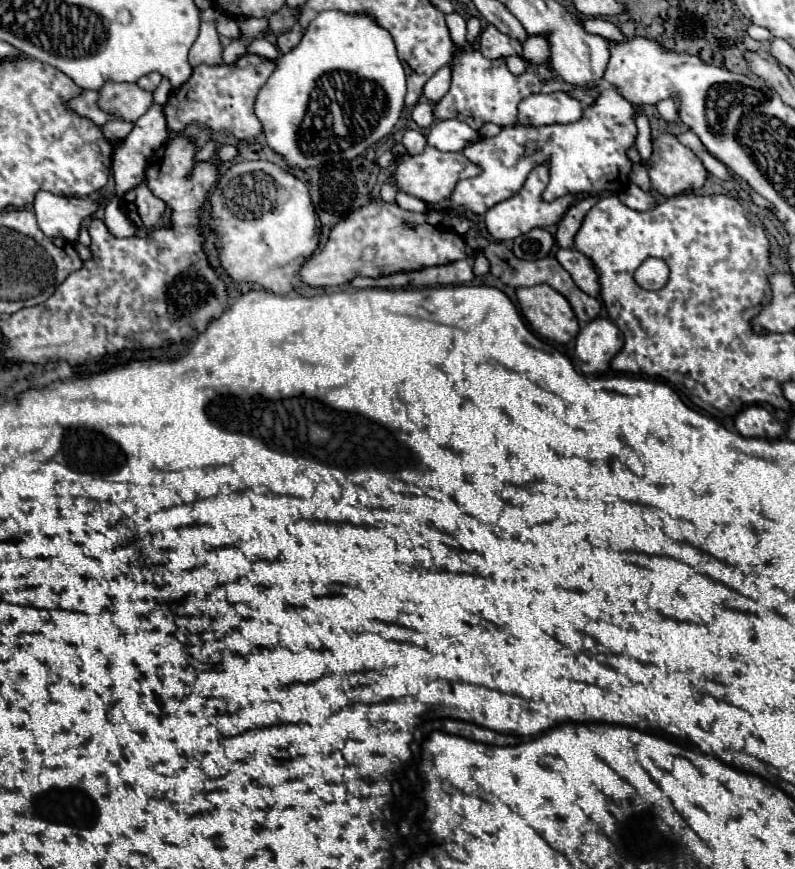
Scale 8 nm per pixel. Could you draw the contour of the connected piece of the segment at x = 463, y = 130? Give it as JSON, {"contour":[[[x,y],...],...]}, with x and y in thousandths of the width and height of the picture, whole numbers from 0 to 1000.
{"contour":[[[551,138],[538,154],[538,166],[556,175],[581,175],[584,168],[599,161],[601,152],[579,138]]]}

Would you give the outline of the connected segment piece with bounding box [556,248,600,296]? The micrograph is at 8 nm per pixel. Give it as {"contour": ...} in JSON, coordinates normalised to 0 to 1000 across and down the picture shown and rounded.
{"contour":[[[704,285],[699,290],[699,299],[704,301],[704,306],[709,306],[709,311],[714,311],[722,327],[730,334],[735,334],[740,341],[752,341],[752,334],[755,334],[752,331],[752,318],[750,318],[745,301],[735,292],[730,292],[719,285],[712,285],[712,288]]]}

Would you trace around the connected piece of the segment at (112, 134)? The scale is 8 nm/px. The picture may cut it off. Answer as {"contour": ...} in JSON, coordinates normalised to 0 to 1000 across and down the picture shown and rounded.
{"contour":[[[143,136],[143,138],[136,138],[131,145],[128,145],[128,150],[131,150],[131,157],[138,161],[138,163],[143,163],[143,161],[153,161],[156,157],[161,157],[164,152],[166,152],[166,140],[156,140],[156,138],[148,138],[148,136]]]}

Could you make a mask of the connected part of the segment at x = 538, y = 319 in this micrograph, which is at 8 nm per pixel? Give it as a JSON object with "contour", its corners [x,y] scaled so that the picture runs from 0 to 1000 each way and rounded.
{"contour":[[[677,327],[669,331],[652,331],[649,338],[657,361],[674,384],[702,396],[714,396],[725,389],[730,380],[727,368],[714,345],[694,329]]]}

